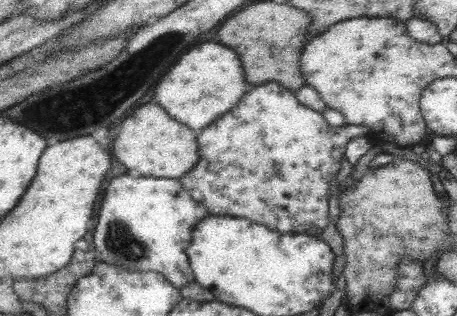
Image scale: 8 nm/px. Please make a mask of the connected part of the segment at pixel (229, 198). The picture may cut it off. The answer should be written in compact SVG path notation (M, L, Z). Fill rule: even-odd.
M269 82L251 90L239 108L199 136L201 160L180 181L212 214L243 217L279 232L317 236L330 226L331 182L341 172L348 142L370 129L356 124L334 127L288 88Z

